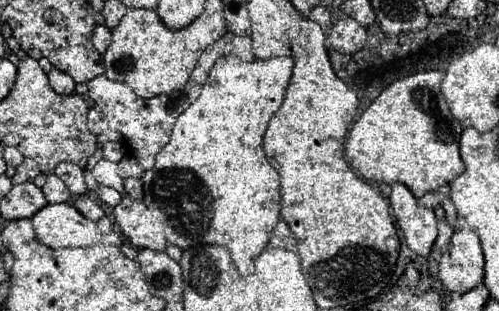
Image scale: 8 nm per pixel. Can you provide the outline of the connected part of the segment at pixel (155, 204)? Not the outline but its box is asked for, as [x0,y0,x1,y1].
[142,55,294,275]

